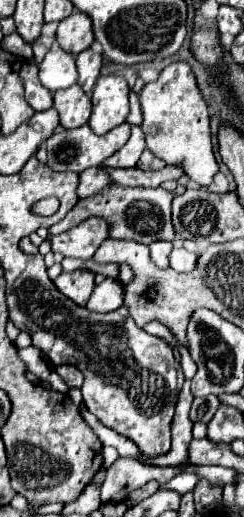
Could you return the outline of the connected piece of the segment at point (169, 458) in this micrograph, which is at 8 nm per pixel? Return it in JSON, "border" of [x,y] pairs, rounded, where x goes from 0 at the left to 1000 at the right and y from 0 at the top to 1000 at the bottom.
{"border":[[[758,735],[734,770],[725,770],[725,785],[717,785],[717,805],[701,816],[701,870],[676,882],[652,886],[611,886],[594,882],[602,897],[643,897],[643,901],[717,901],[717,897],[750,897],[775,882],[775,847],[783,843],[783,828],[791,816],[775,812],[775,789],[791,778],[791,762],[775,754],[775,735]]]}

